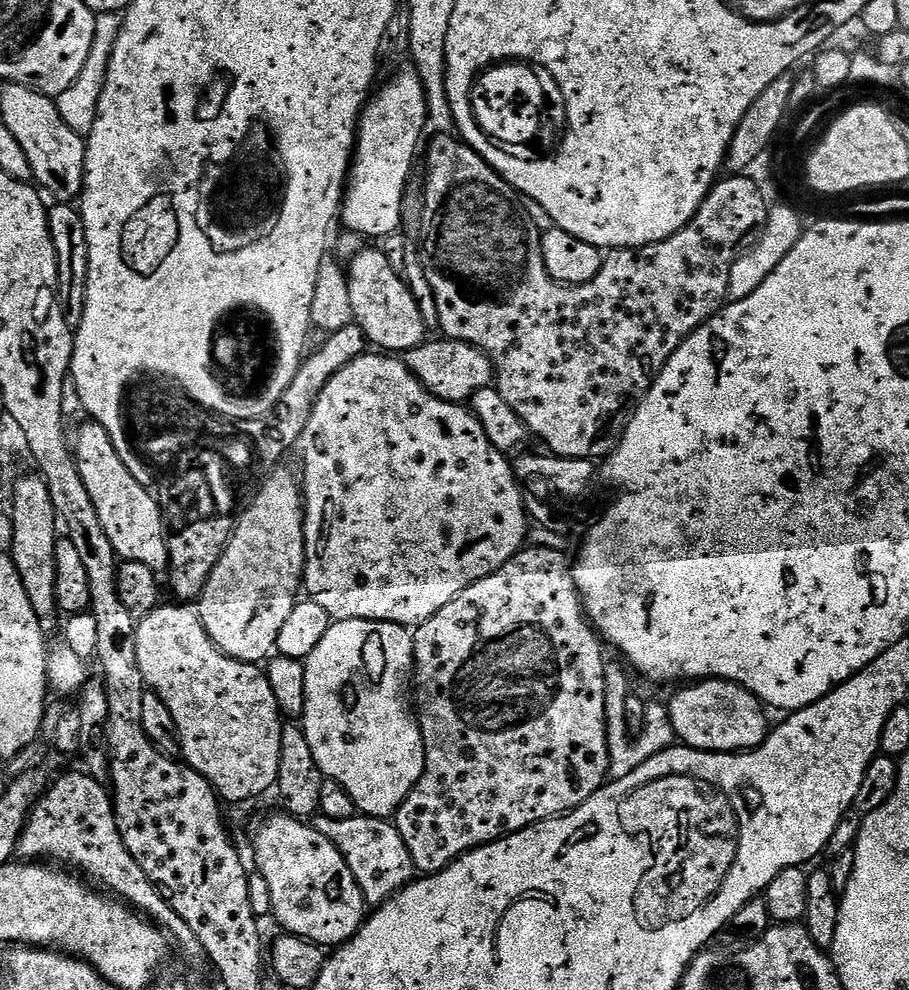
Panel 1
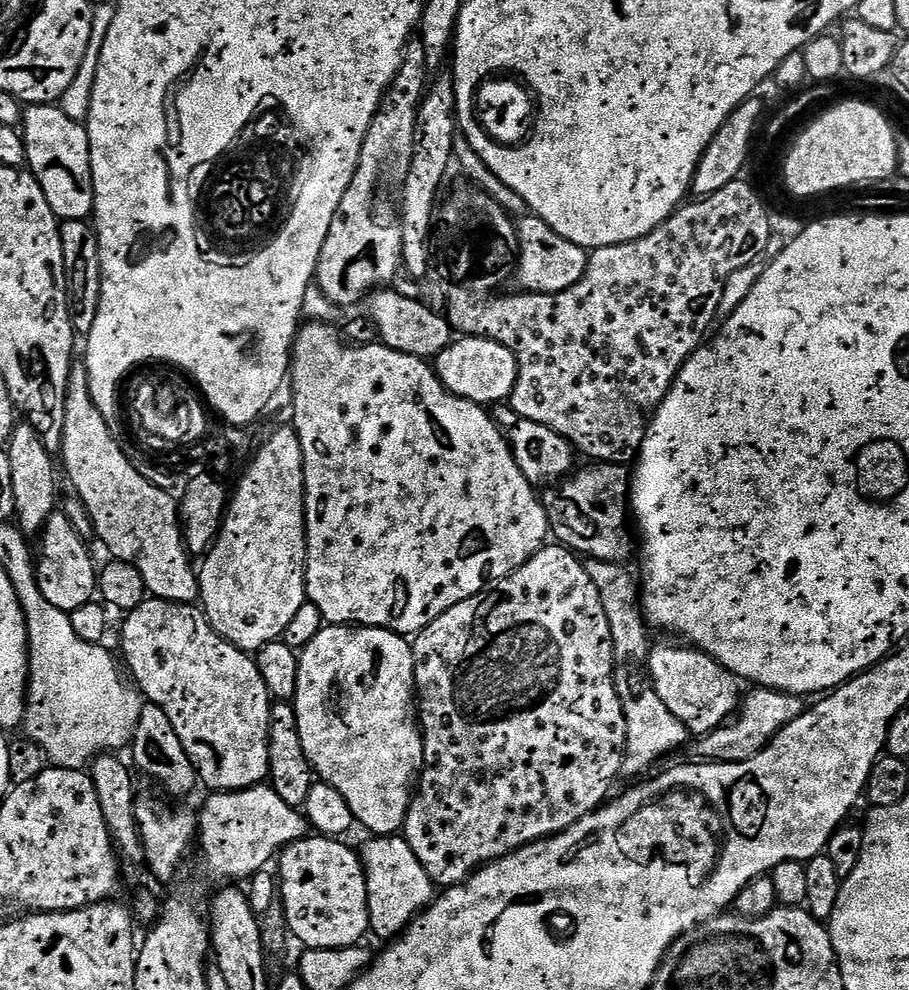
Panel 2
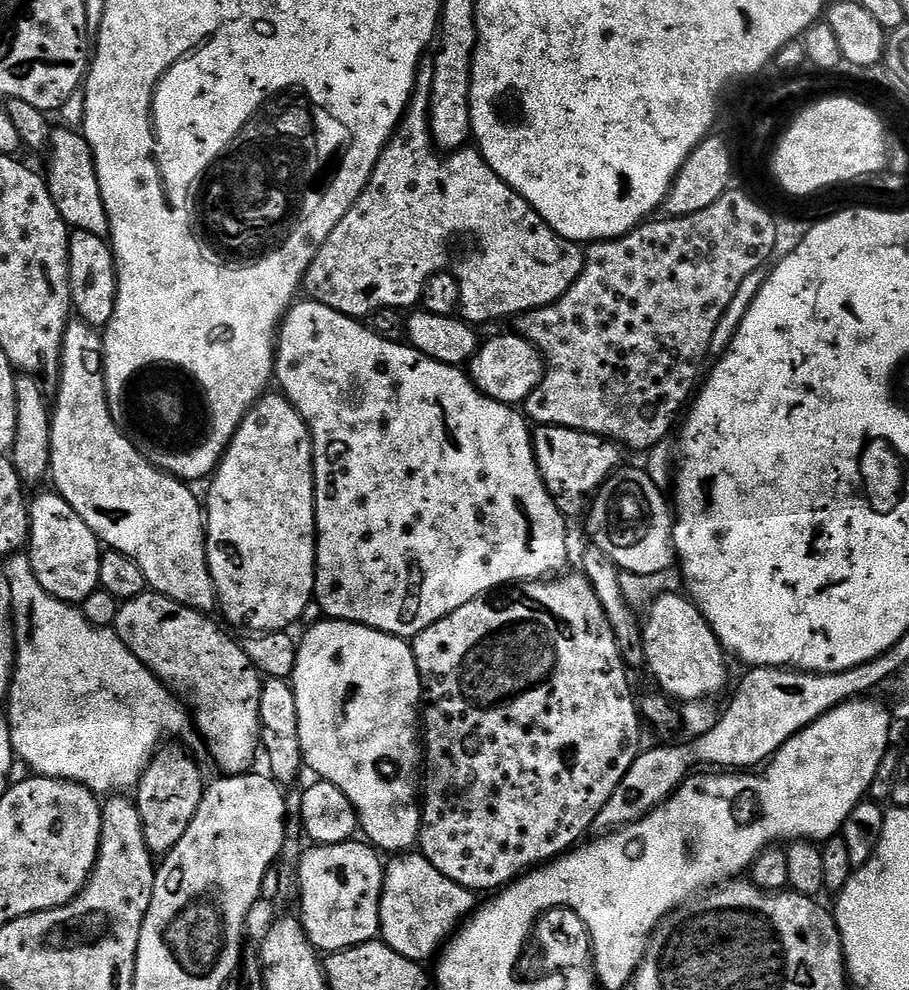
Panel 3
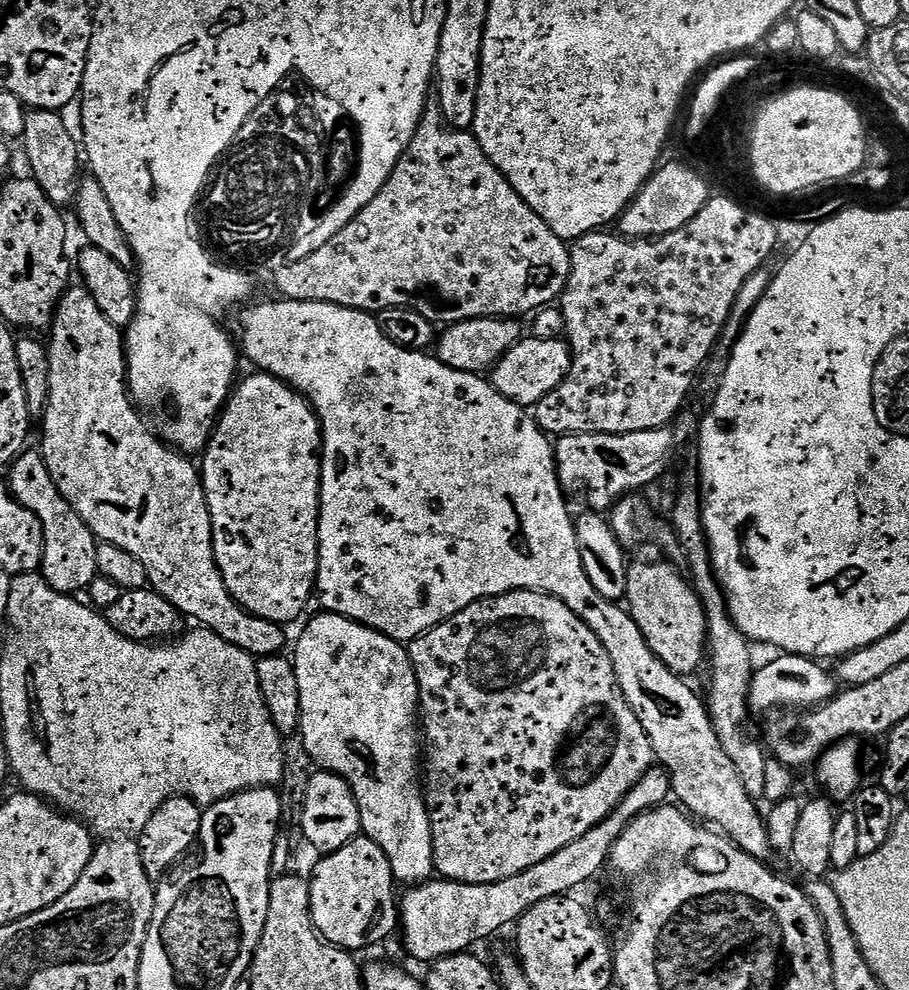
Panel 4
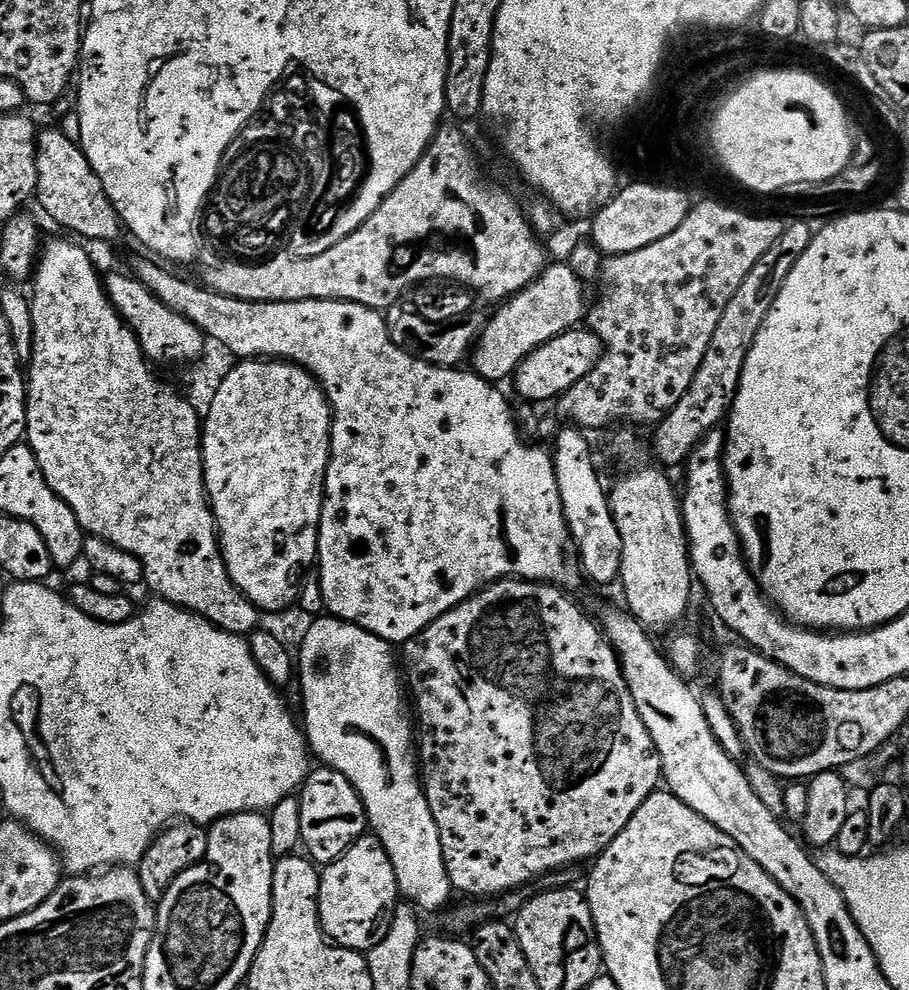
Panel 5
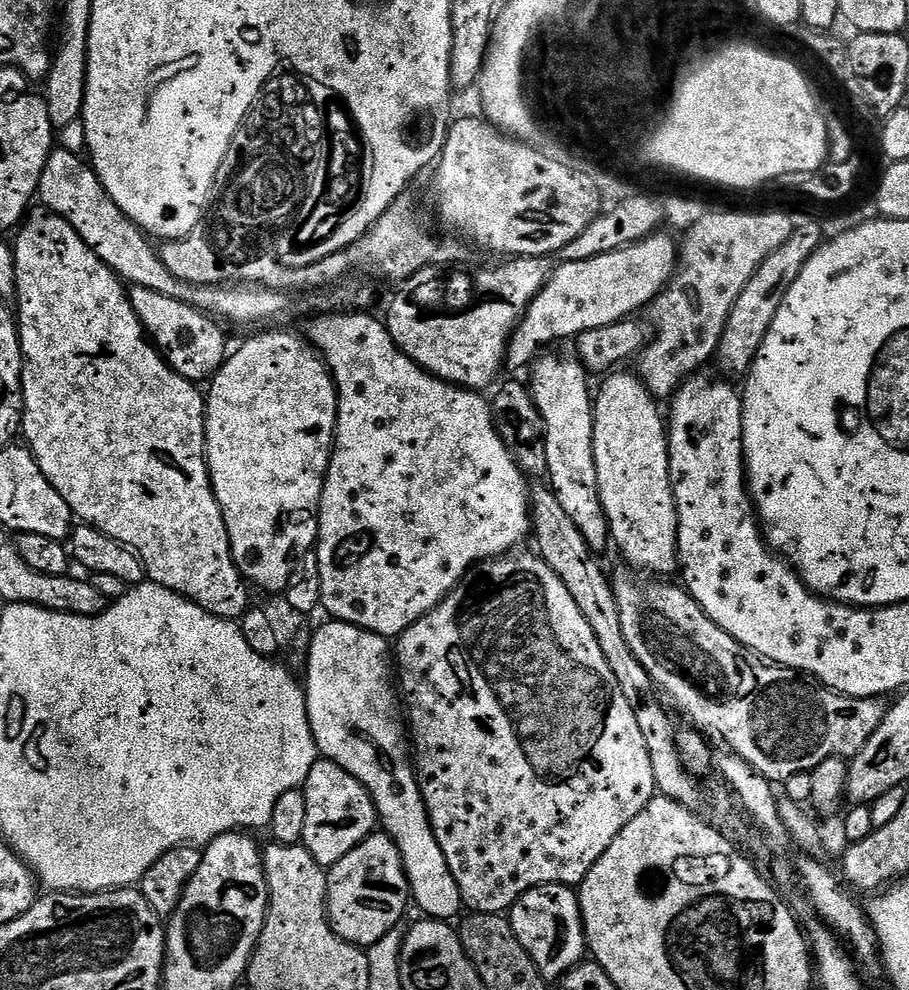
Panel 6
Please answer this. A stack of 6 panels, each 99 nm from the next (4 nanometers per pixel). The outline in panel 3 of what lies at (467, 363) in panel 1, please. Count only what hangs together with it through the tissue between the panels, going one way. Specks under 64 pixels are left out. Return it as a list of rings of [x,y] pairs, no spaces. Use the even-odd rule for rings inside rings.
[[[519,334],[492,336],[481,343],[470,361],[470,379],[479,392],[509,406],[523,405],[544,376],[544,360],[530,341]]]

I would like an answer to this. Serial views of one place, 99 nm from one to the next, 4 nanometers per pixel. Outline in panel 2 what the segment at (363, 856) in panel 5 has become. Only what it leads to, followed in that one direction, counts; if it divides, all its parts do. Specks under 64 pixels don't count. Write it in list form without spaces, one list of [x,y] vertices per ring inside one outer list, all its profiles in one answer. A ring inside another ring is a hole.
[[[309,834],[302,840],[296,840],[294,843],[287,845],[279,853],[278,864],[280,860],[280,872],[278,871],[279,893],[285,902],[286,918],[288,919],[288,930],[293,937],[296,936],[304,943],[305,949],[310,948],[355,948],[361,943],[360,940],[364,935],[368,936],[370,929],[368,923],[368,902],[367,902],[367,878],[364,876],[364,866],[361,864],[361,857],[358,855],[357,849],[347,848],[345,841],[340,838],[331,836],[322,836],[319,834]]]

